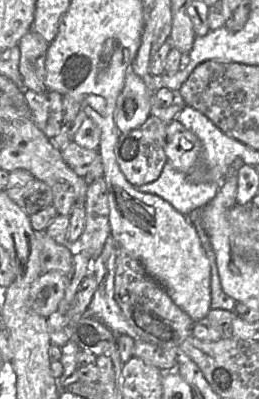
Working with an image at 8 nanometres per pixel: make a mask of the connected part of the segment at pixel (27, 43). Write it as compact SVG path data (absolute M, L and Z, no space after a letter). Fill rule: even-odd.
M32 29L18 42L20 49L19 71L28 90L45 91L45 60L49 43Z

